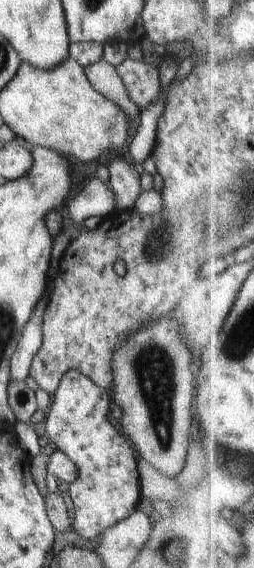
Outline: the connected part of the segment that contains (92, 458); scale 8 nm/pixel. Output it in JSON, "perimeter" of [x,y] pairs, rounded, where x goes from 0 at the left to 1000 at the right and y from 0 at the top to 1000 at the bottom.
{"perimeter":[[[276,650],[240,665],[173,739],[189,775],[303,820],[303,843],[252,852],[248,859],[264,861],[295,891],[295,937],[346,949],[504,912],[559,877],[520,782],[425,741],[425,695],[331,658]]]}

